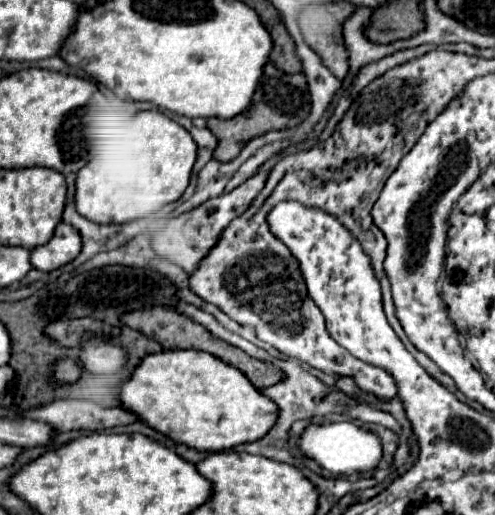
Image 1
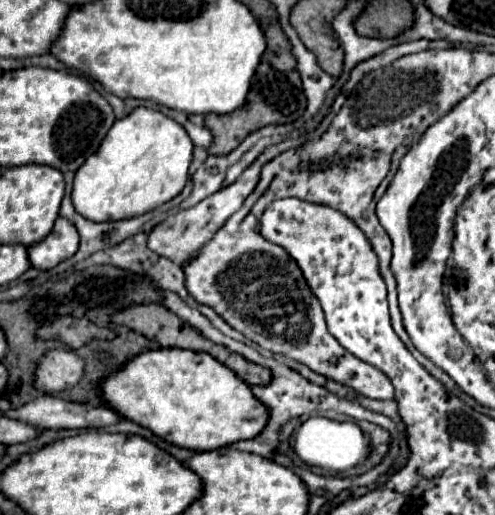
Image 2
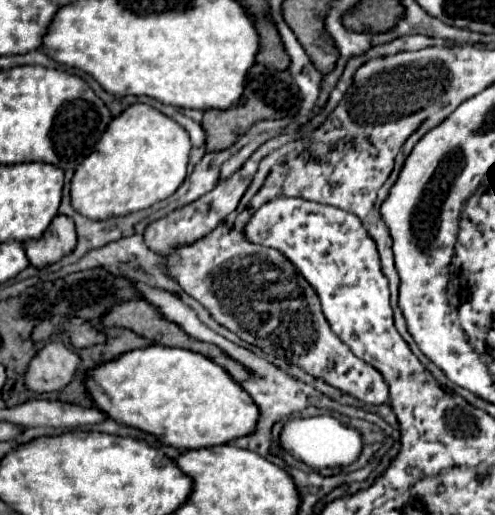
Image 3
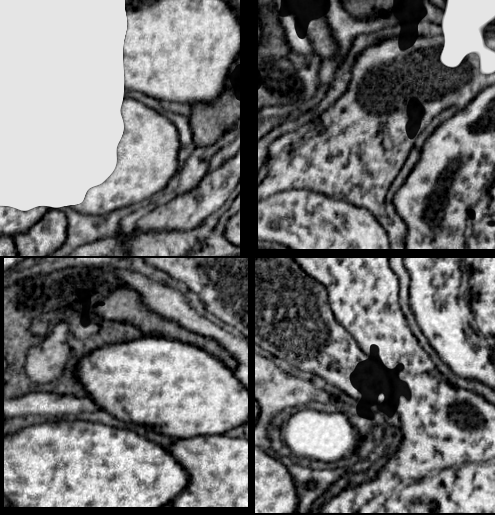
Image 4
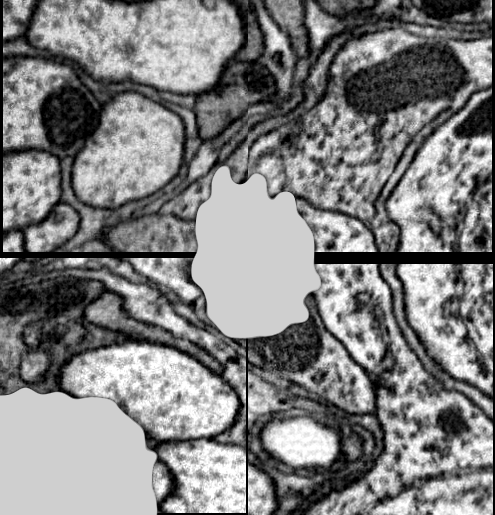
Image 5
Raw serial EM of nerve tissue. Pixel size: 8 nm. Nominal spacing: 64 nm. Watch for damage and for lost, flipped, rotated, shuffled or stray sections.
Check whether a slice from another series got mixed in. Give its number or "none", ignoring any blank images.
none

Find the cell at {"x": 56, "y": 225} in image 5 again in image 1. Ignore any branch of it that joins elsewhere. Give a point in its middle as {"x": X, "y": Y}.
{"x": 66, "y": 245}

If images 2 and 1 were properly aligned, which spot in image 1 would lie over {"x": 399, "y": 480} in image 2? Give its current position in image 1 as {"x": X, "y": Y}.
{"x": 399, "y": 480}

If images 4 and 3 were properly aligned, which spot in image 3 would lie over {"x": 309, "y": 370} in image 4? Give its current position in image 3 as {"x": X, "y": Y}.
{"x": 302, "y": 373}

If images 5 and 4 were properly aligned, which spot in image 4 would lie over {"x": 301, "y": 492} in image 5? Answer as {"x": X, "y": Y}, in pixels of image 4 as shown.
{"x": 311, "y": 483}

